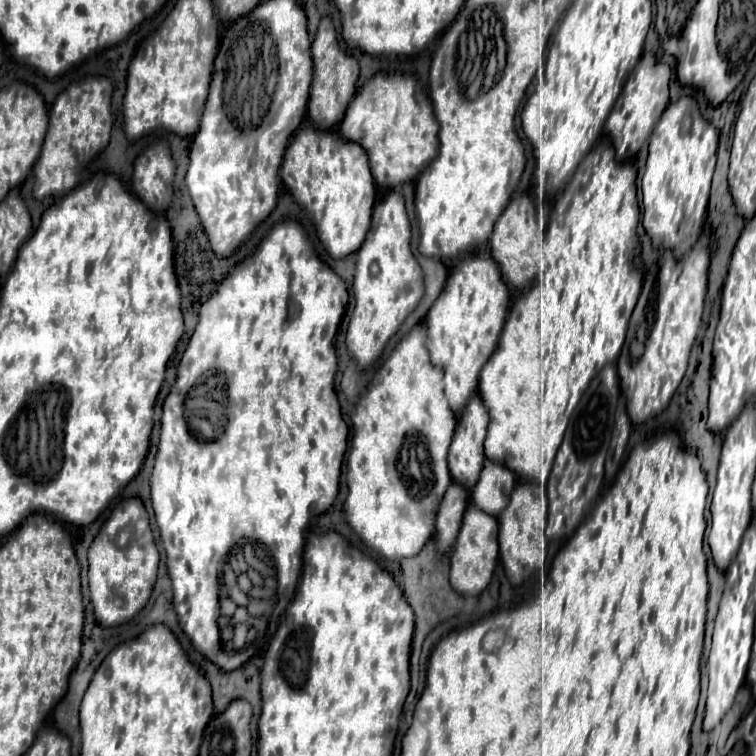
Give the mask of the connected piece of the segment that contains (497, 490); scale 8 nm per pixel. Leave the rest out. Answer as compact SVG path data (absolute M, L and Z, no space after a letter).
M486 460L480 480L472 490L472 502L482 512L498 518L498 514L502 514L502 510L506 508L506 494L514 490L514 484L516 478L508 468Z

